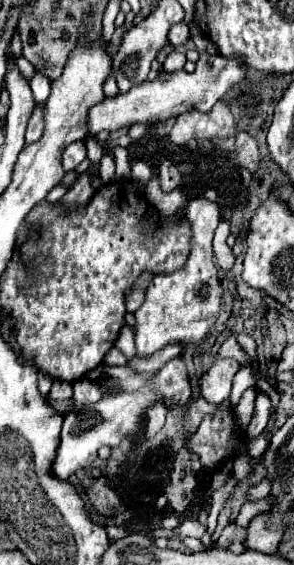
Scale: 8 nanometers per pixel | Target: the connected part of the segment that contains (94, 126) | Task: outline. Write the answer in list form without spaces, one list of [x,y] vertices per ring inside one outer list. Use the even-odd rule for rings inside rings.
[[[202,52],[200,60],[196,64],[196,70],[188,74],[186,70],[176,70],[176,72],[166,72],[162,70],[156,80],[146,80],[126,94],[118,94],[114,98],[104,98],[102,102],[94,104],[88,112],[86,118],[86,128],[88,134],[96,134],[100,130],[114,132],[120,128],[128,128],[132,124],[158,124],[166,122],[168,118],[180,116],[186,110],[200,110],[206,112],[210,110],[234,84],[238,84],[246,74],[246,66],[240,64],[238,60],[224,58],[220,54],[212,56]]]

